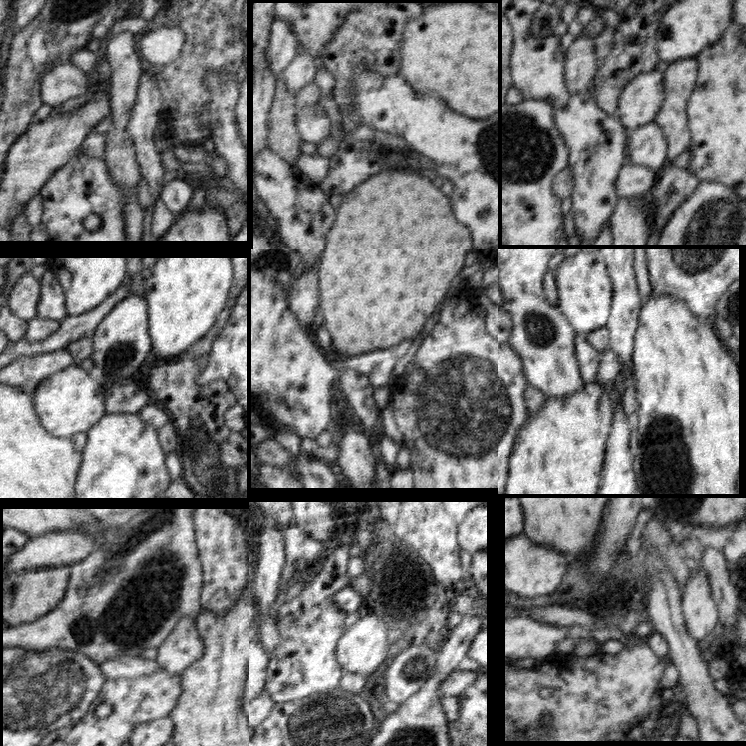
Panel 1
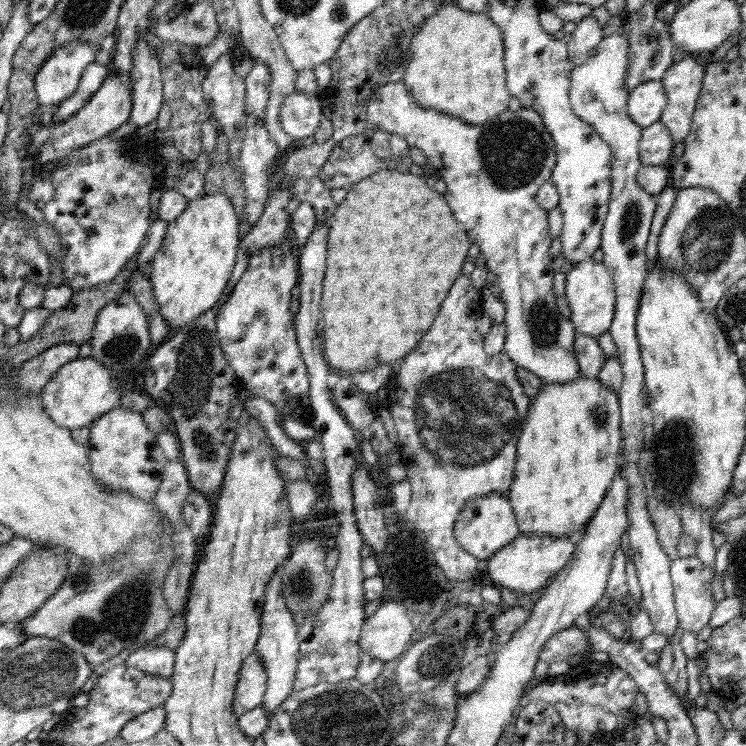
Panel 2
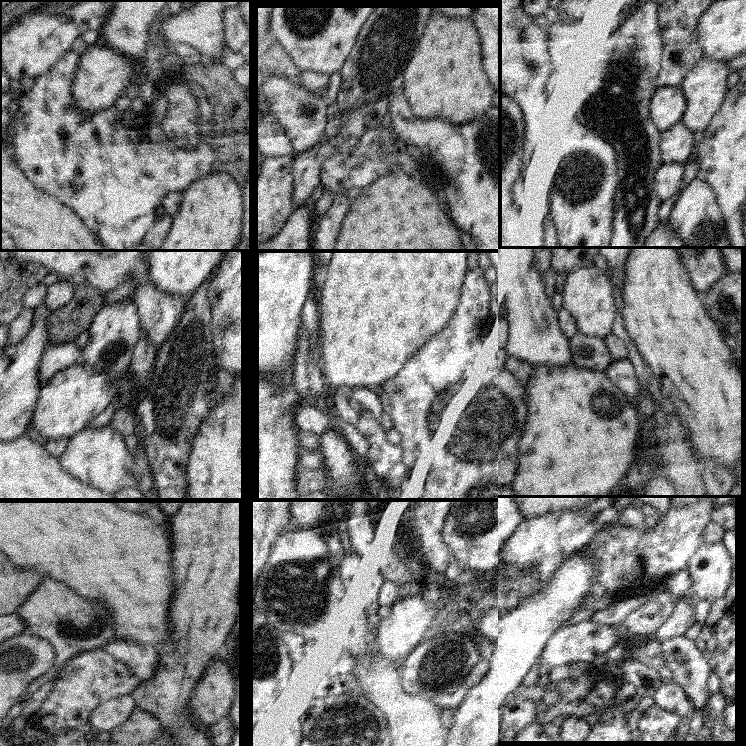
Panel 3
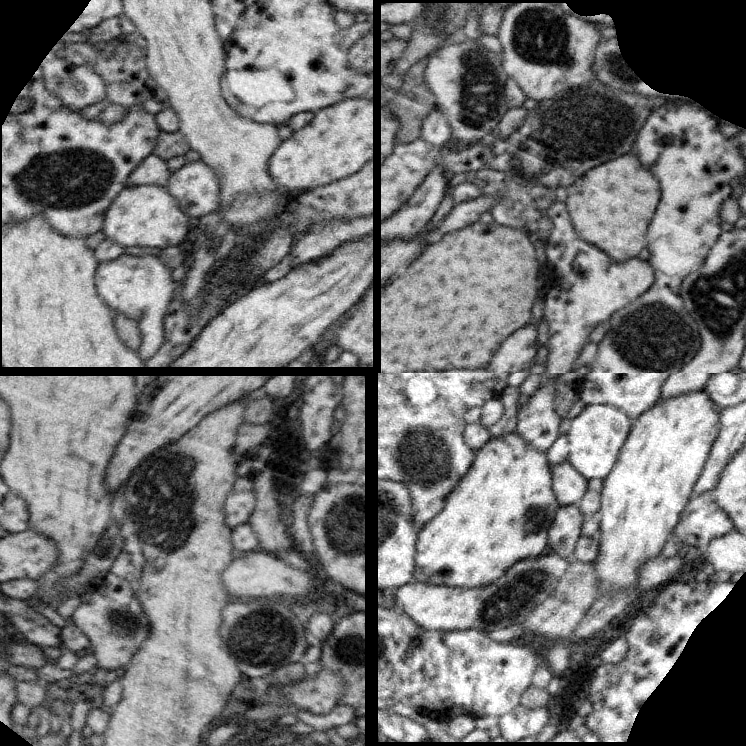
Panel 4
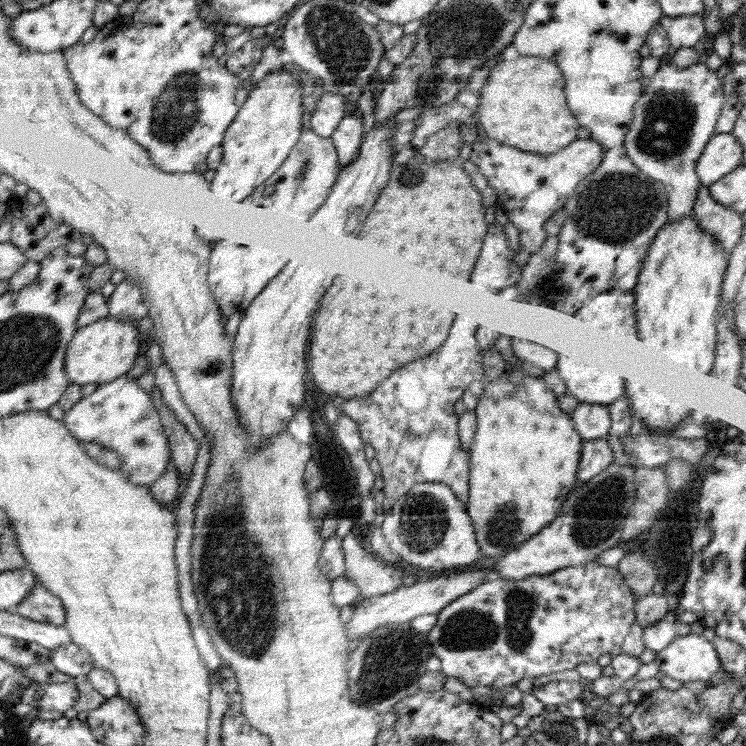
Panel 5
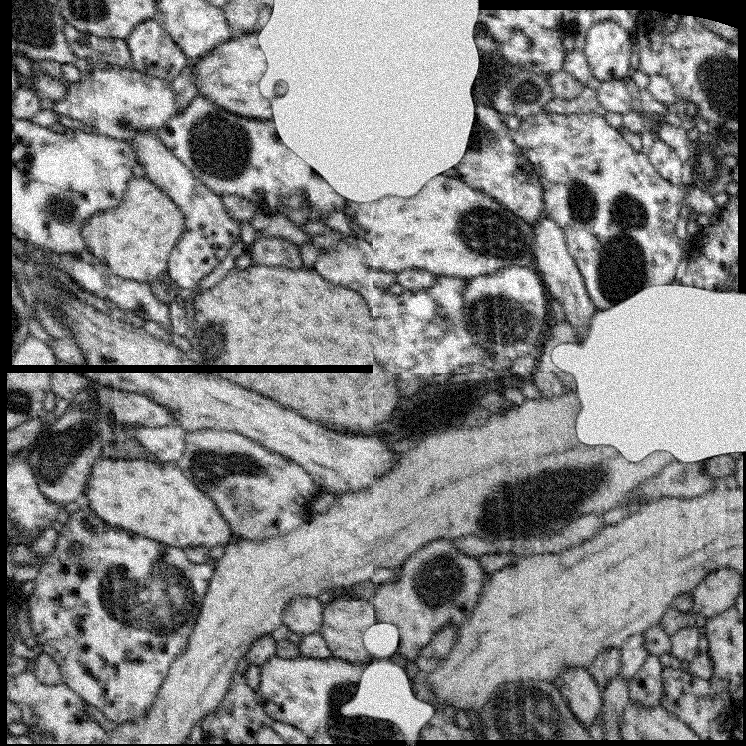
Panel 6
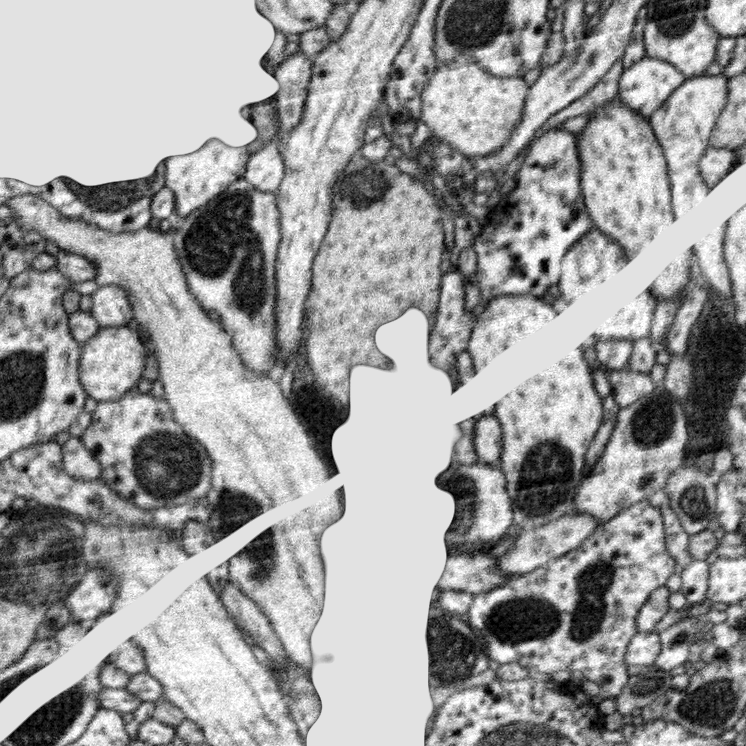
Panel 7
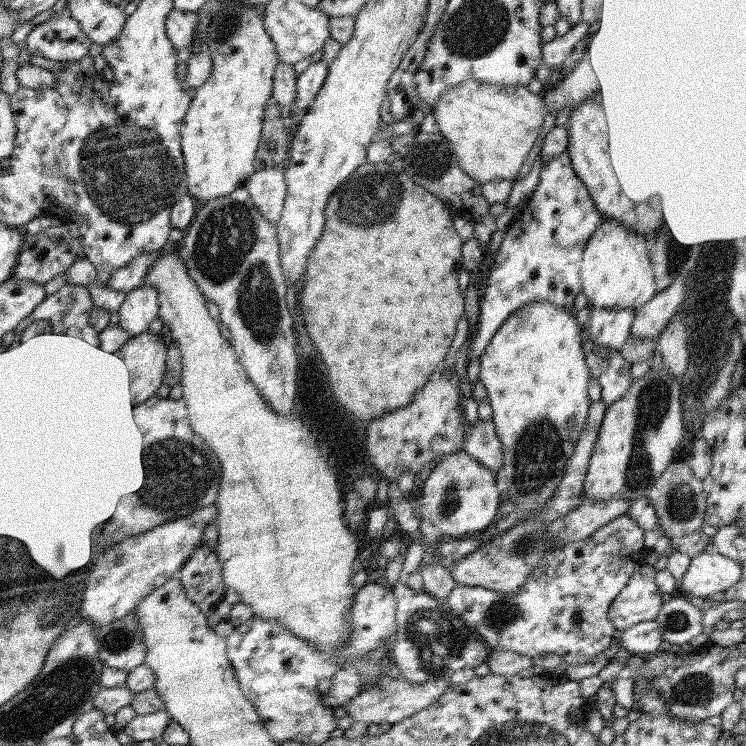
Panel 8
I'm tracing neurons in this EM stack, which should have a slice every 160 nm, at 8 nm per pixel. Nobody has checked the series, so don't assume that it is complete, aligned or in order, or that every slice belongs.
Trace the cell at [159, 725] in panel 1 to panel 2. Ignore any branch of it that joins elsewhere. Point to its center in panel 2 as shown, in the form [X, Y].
[149, 724]

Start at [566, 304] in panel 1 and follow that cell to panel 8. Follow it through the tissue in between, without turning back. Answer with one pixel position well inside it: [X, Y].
[617, 269]

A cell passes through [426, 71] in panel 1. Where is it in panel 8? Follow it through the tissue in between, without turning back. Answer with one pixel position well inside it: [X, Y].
[491, 128]

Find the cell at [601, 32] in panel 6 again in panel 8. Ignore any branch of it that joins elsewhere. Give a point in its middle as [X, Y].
[711, 574]

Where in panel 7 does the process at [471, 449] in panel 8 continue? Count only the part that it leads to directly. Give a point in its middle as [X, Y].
[488, 440]

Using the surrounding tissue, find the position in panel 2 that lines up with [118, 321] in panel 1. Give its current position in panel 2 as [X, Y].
[120, 313]

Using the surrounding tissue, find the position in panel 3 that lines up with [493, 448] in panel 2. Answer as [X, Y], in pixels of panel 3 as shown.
[498, 444]

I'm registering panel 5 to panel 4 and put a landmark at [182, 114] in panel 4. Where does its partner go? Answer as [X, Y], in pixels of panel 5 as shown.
[97, 242]

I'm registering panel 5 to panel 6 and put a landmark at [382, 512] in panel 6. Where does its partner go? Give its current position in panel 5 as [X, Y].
[223, 384]

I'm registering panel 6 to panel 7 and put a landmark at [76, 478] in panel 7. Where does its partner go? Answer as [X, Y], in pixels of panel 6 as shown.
[445, 669]

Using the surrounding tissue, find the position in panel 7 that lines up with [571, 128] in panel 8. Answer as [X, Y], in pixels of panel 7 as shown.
[564, 116]

